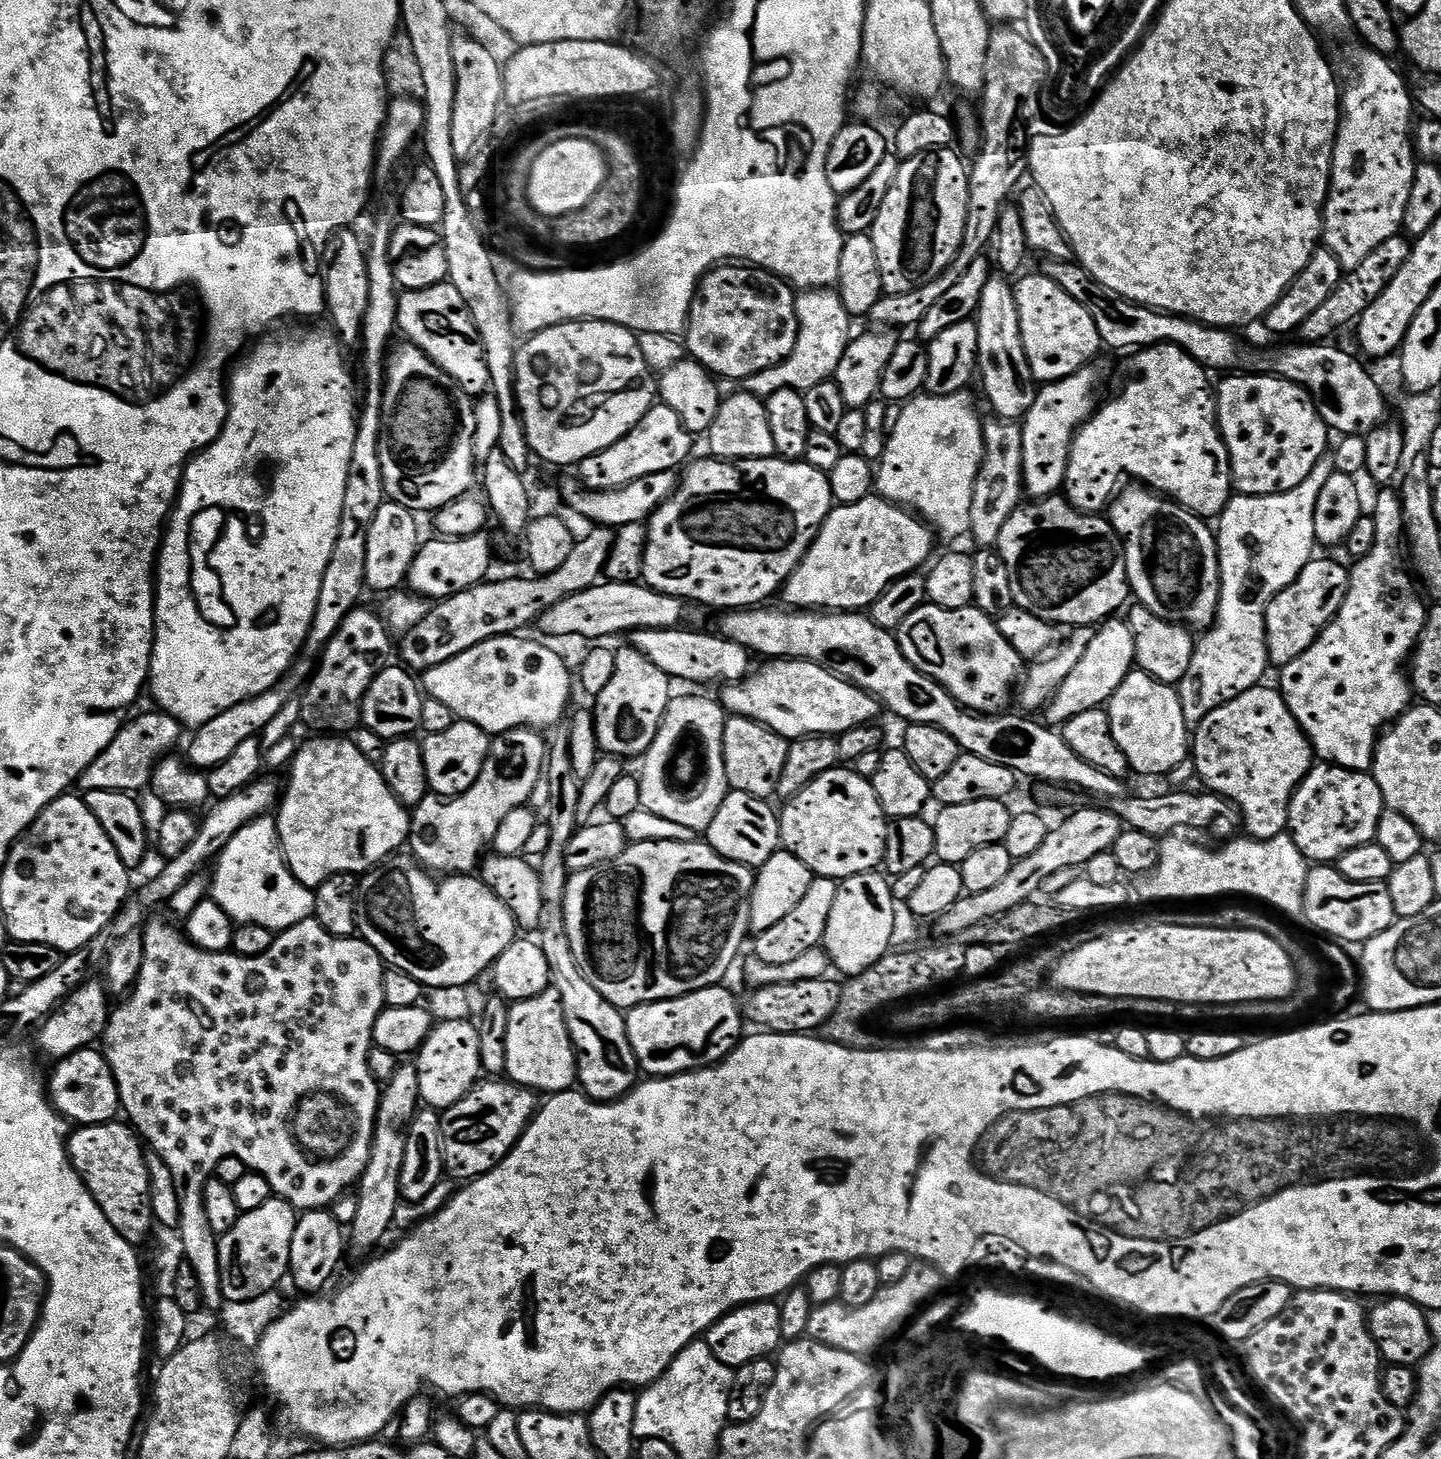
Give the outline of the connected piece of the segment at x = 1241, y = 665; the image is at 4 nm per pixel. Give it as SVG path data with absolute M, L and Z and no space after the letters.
M1326 454L1318 458L1318 466L1310 470L1310 478L1286 494L1273 496L1233 495L1228 507L1218 517L1220 550L1220 605L1216 621L1196 640L1190 670L1178 685L1182 714L1195 726L1218 706L1228 704L1238 694L1257 687L1270 669L1266 610L1270 602L1314 558L1318 545L1314 534L1314 506L1326 478L1336 471L1336 457Z

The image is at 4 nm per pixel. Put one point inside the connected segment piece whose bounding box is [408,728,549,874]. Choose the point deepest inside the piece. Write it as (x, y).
(448, 835)

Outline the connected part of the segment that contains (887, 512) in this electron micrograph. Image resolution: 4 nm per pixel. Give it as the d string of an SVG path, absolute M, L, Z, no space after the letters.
M873 494L862 498L862 502L857 504L842 504L833 507L831 514L826 518L826 522L820 527L820 532L816 540L808 547L808 553L802 558L802 562L792 572L792 577L784 583L782 589L783 603L792 610L868 610L875 604L877 598L894 583L904 576L911 576L917 570L923 569L929 563L928 555L932 552L932 536L934 532L931 527L919 515L913 514L909 509L885 500L879 494Z

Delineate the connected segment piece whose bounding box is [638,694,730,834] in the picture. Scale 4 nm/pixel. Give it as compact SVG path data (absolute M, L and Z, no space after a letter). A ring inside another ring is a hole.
M673 695L668 702L666 714L659 724L658 734L654 738L650 750L644 753L642 757L644 769L639 769L638 772L642 786L641 809L669 822L676 822L681 826L689 827L697 834L707 833L710 822L714 822L714 814L718 814L718 806L722 806L722 802L727 798L730 791L726 778L726 762L722 754L722 734L724 733L726 712L713 697L712 700L708 696ZM688 724L700 728L700 733L704 736L704 744L708 744L708 753L710 753L708 755L708 776L712 776L712 781L708 784L706 794L702 798L676 800L676 796L672 796L672 792L668 792L668 788L664 788L664 760L668 760L668 752L672 752L672 744L678 744L676 736L680 736L680 731L688 728Z

